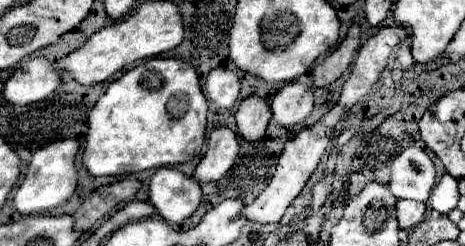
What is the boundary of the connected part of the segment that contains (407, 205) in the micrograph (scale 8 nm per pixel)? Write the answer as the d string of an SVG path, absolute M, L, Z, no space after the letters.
M398 200L396 202L396 216L398 216L398 224L402 230L414 228L418 222L424 220L424 214L426 214L424 202L416 202L416 200Z

